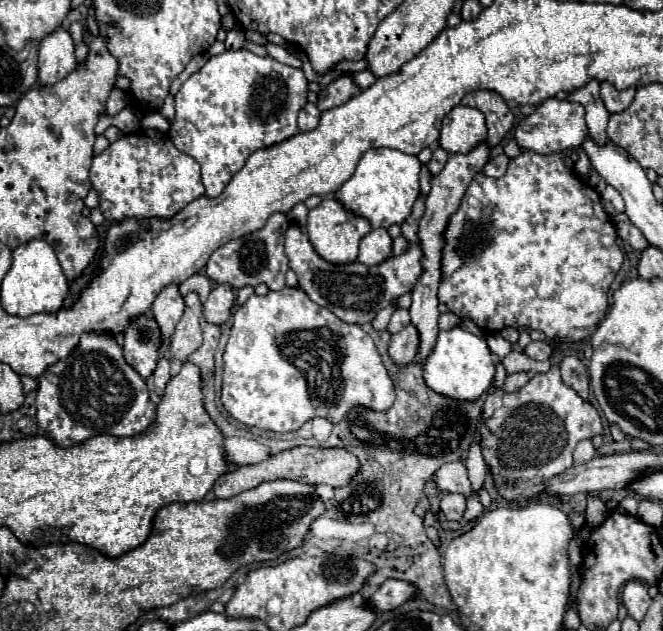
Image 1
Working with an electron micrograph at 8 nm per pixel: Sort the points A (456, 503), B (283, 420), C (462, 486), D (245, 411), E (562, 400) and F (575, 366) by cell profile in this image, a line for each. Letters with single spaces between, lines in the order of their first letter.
A
B D
C
E
F

